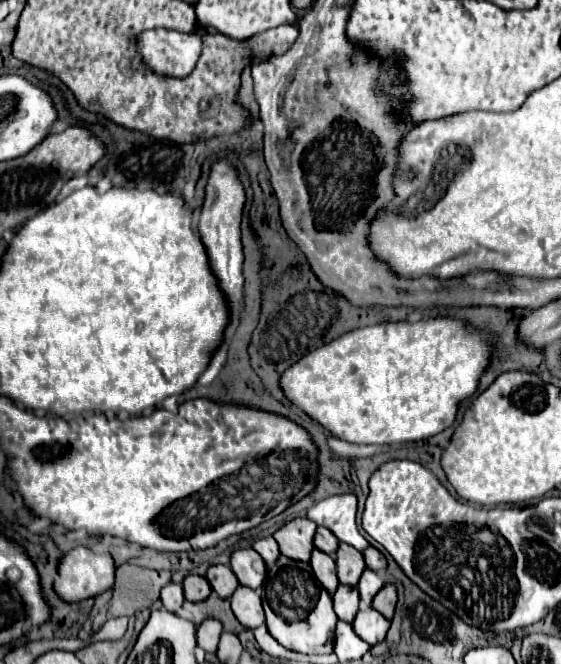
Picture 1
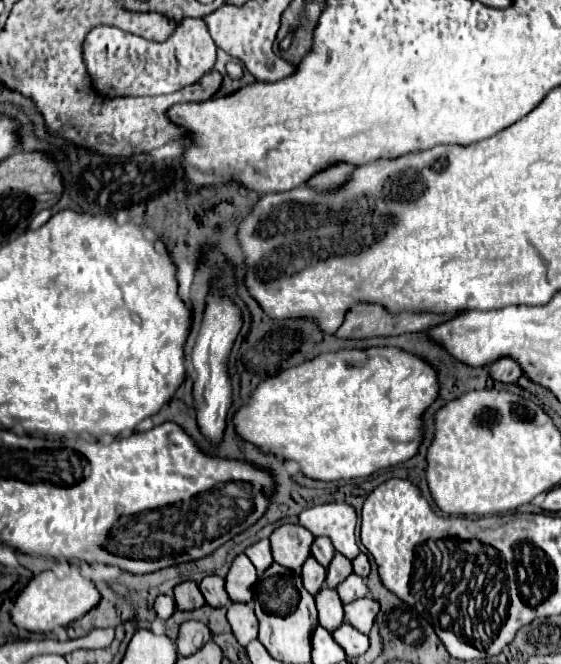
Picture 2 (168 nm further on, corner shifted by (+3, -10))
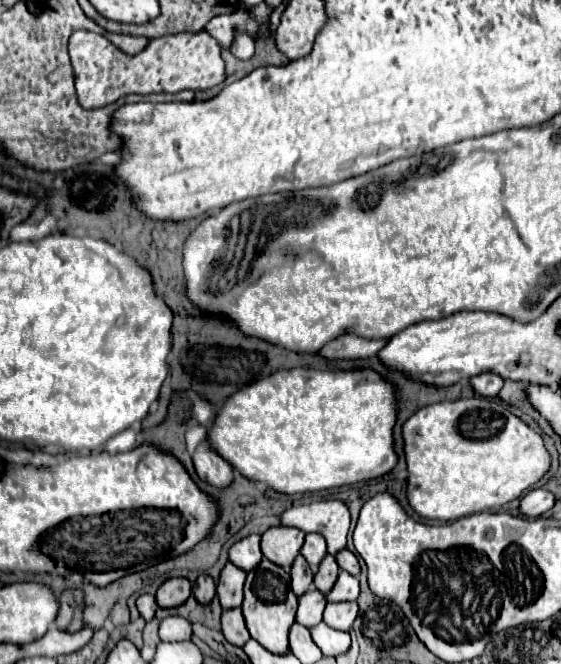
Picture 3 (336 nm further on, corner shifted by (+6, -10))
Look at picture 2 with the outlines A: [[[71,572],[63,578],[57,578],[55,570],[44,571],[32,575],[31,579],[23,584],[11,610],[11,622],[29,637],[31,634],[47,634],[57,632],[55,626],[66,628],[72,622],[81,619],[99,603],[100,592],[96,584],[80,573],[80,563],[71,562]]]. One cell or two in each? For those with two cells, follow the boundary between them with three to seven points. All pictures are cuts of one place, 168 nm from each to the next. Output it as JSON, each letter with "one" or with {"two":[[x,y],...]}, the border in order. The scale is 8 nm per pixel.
{"A":"one"}

